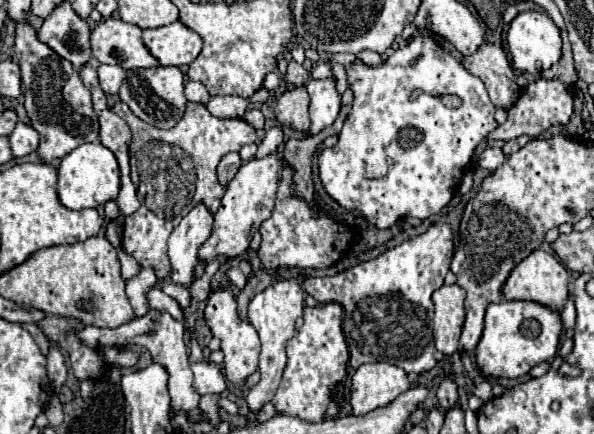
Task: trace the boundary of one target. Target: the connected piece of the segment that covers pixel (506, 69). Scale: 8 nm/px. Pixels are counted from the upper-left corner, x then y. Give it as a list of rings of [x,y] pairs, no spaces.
[[[482,44],[478,52],[464,58],[464,68],[484,82],[494,106],[508,110],[518,100],[520,88],[516,84],[516,74],[500,46]]]

